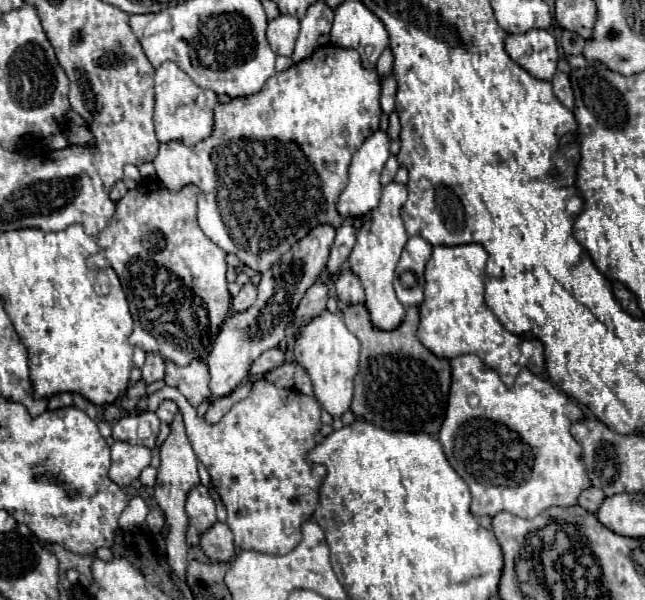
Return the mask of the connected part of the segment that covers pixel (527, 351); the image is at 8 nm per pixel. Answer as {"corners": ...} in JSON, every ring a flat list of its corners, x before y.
{"corners":[[480,244,434,246,426,264,424,302,420,304,418,340,436,356,452,360,462,354,474,354,486,370,500,374,504,384,512,388,520,370,540,374,544,368,544,350,536,340,522,340,506,332,498,318,484,302,484,276,488,252]]}

